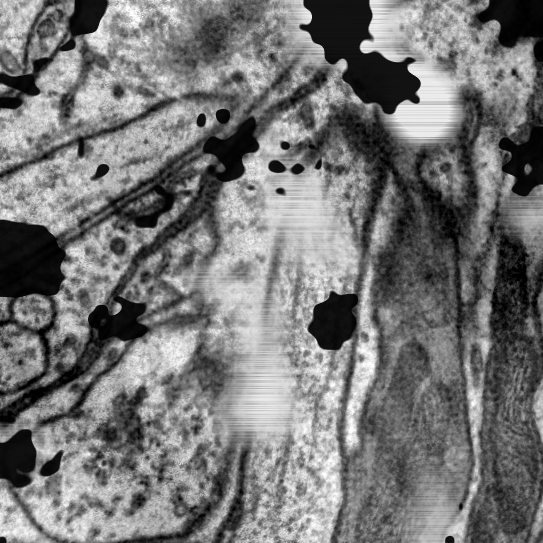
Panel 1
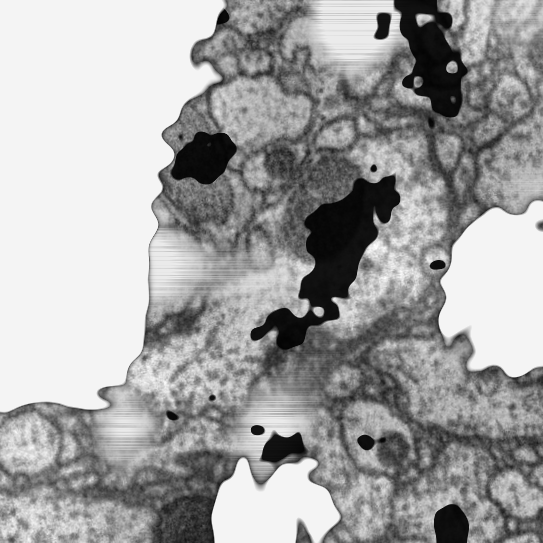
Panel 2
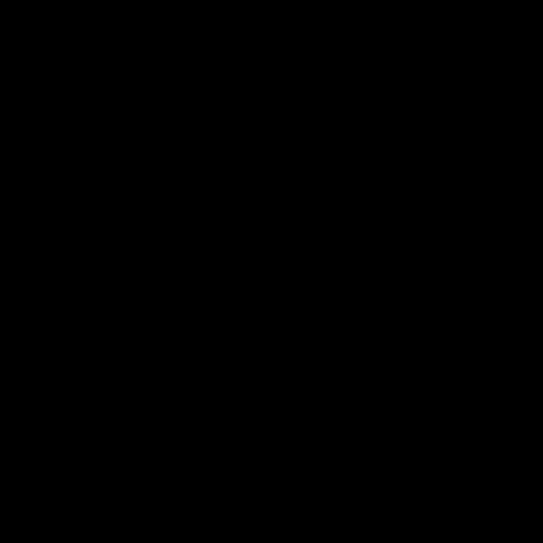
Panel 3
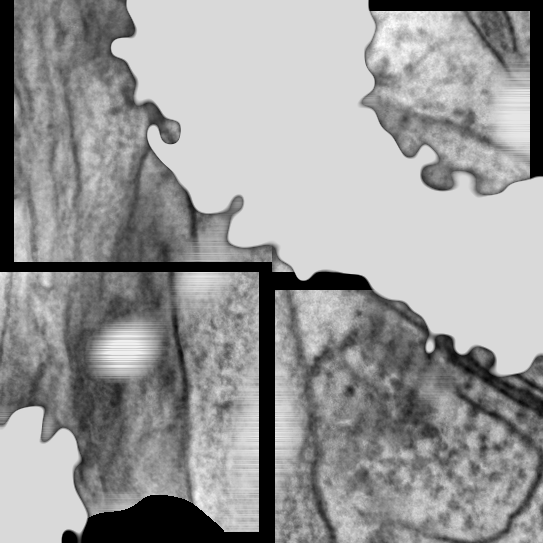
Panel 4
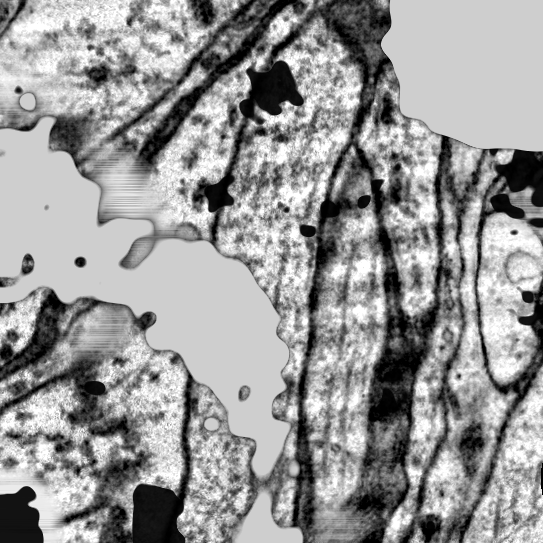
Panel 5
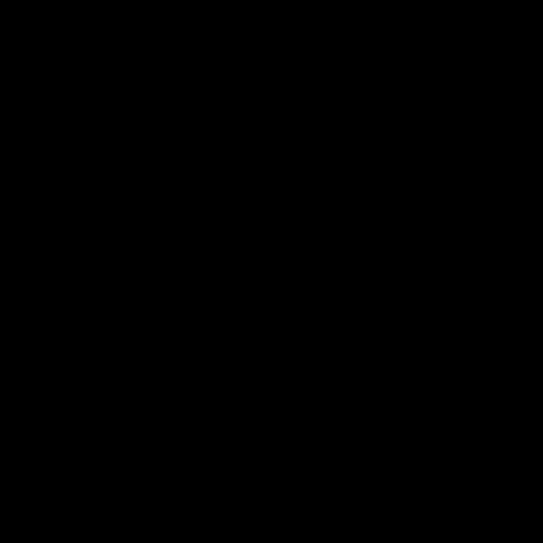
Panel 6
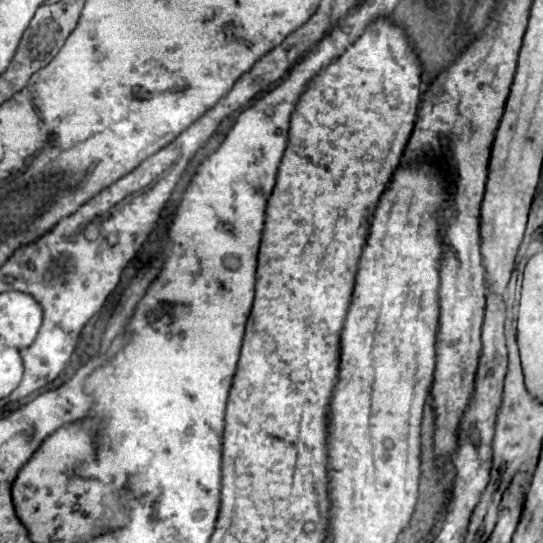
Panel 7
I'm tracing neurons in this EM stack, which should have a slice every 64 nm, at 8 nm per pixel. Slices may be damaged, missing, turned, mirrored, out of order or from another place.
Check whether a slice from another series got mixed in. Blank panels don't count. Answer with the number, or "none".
2

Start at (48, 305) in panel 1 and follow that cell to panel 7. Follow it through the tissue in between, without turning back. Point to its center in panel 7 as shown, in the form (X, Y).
(16, 318)

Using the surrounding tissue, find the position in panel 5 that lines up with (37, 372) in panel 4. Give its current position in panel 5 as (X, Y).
(451, 386)

